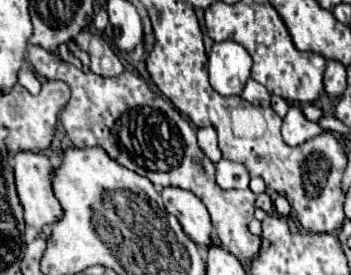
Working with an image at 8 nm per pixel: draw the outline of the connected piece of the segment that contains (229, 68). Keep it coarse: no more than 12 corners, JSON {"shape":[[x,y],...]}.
{"shape":[[217,42],[209,82],[223,96],[241,94],[253,60],[243,46]]}

